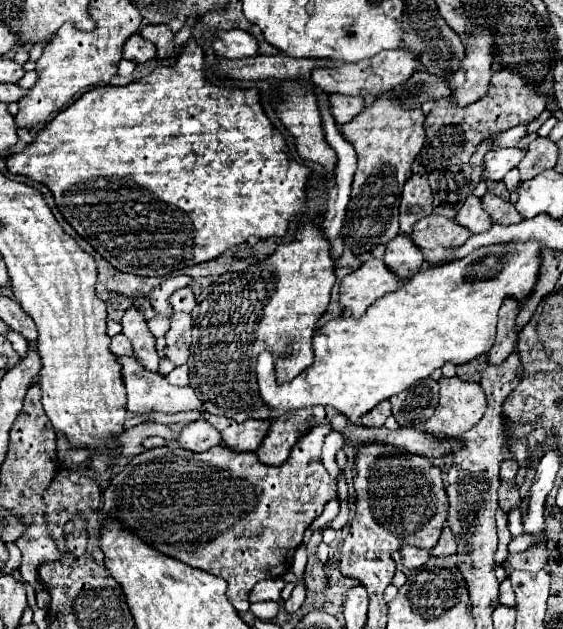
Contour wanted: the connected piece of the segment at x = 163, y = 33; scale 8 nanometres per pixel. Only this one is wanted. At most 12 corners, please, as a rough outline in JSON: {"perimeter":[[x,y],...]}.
{"perimeter":[[145,25],[141,35],[157,47],[157,59],[173,57],[173,33],[167,25]]}

